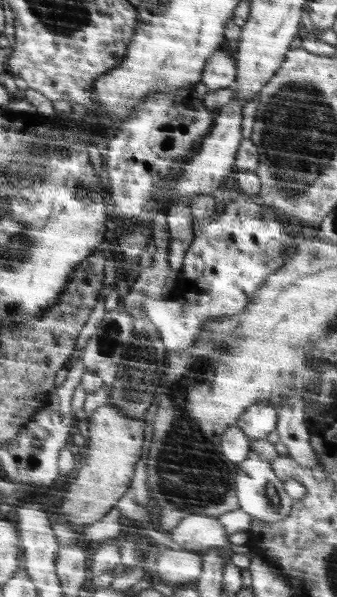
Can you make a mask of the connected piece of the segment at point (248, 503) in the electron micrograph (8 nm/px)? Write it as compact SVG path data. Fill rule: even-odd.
M250 449L247 457L237 465L235 492L239 507L253 519L273 523L285 519L291 511L294 500L284 489L284 480L279 479L272 468L272 460Z

